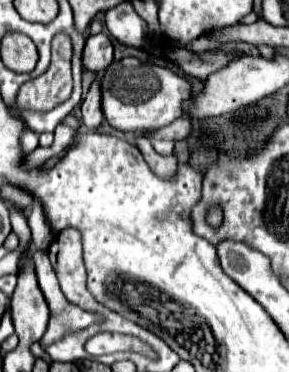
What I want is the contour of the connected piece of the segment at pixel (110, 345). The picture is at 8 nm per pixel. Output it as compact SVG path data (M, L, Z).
M98 333L86 341L86 351L90 355L98 356L116 351L130 351L130 337L128 335Z

